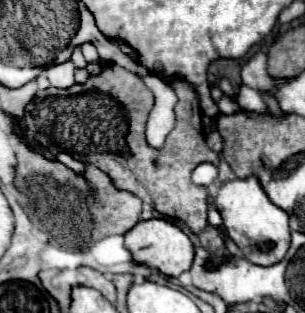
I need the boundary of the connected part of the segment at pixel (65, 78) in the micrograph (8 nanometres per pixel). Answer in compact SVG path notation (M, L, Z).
M69 59L69 61L59 63L59 65L49 65L49 67L45 69L45 75L47 75L47 79L49 79L49 83L51 83L53 87L67 89L67 87L71 87L71 85L75 83L75 79L73 79L73 69L75 69L75 65L73 65L73 61Z

